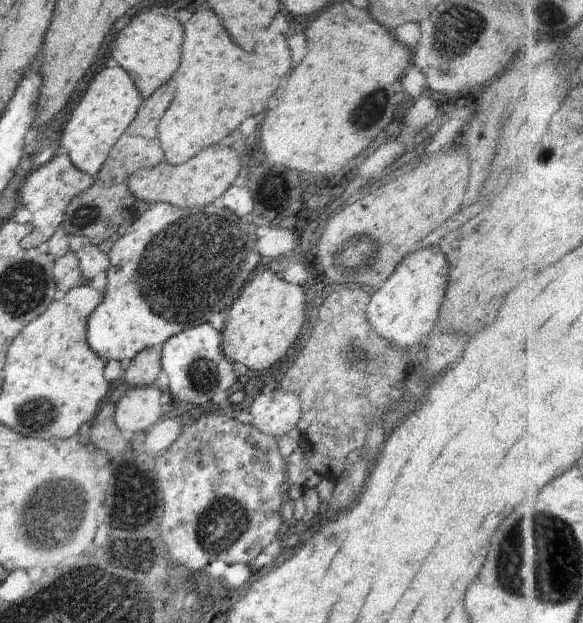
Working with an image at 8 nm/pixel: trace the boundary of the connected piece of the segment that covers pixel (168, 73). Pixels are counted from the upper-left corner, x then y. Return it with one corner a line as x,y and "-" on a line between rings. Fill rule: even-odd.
156,6
147,11
121,29
110,45
112,58
130,75
142,99
150,98
159,86
166,84
174,76
180,64
180,50
184,42
183,26
176,18
173,7

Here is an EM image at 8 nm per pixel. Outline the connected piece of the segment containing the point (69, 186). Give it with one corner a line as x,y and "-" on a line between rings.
54,153
47,162
39,162
31,174
32,176
28,176
22,186
18,200
18,206
28,209
33,216
31,223
34,230
20,241
20,246
26,249
38,247
46,242
61,227
70,201
78,194
88,191
95,183
95,178
78,170
66,153
63,155

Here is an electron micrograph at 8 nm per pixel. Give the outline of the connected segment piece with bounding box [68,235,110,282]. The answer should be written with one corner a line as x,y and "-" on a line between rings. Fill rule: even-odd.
70,235
68,240
69,250
78,257
80,270
82,270
83,278
87,282
96,278
100,272
107,272
110,268
109,256
87,236

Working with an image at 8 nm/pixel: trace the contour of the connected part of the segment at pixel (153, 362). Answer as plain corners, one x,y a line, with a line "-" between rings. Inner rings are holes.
148,347
130,361
123,380
133,387
150,386
162,369
160,347

